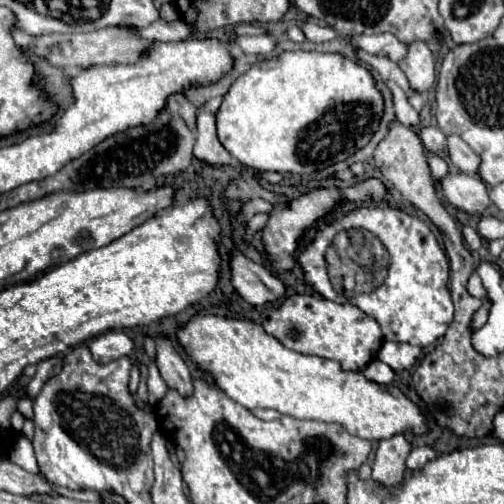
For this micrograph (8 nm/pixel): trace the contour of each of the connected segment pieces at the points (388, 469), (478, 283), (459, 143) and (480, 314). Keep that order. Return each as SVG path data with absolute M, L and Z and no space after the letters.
M398 434L390 440L380 440L376 450L374 466L372 466L372 480L380 486L398 486L406 472L406 458L410 454L408 440Z
M472 274L472 276L470 276L470 280L468 280L468 292L470 292L472 296L480 298L480 300L484 300L484 298L488 296L488 292L484 290L482 280L480 280L480 276L478 276L478 274Z
M448 136L448 154L452 164L464 172L464 174L476 174L480 168L476 152L460 138L460 136Z
M484 300L482 302L482 306L478 308L478 312L474 314L474 322L472 322L472 330L478 330L478 328L482 328L484 324L486 324L486 320L488 320L488 312L490 312L490 300Z

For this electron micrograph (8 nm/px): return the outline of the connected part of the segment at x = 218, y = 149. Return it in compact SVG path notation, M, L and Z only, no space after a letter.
M198 112L196 128L198 128L196 134L198 138L194 144L194 156L202 162L216 164L216 166L230 164L232 154L228 154L228 150L222 146L216 134L216 116L210 112Z

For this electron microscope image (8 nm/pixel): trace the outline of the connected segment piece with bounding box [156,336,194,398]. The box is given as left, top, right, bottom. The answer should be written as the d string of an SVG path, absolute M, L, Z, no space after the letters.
M156 336L156 350L158 350L156 366L160 370L160 376L168 384L168 388L176 390L184 398L192 396L194 384L192 384L190 370L188 370L186 362L182 360L182 356L174 350L172 342L166 340L164 336Z

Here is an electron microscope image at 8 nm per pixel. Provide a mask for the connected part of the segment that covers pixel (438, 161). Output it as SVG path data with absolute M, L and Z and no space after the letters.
M428 156L428 164L430 164L430 170L434 174L436 180L442 180L448 176L448 164L444 158L440 156Z

